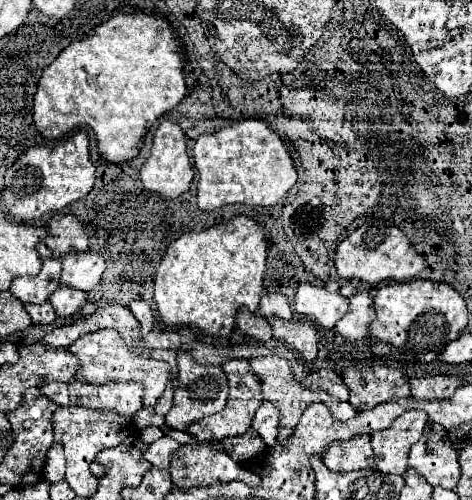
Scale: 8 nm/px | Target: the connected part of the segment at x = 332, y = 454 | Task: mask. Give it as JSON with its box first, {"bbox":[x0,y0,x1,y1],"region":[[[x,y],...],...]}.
{"bbox":[323,436,375,472],"region":[[[357,436],[345,442],[333,442],[329,450],[323,454],[323,464],[333,472],[351,472],[373,468],[375,456],[371,450],[369,436]]]}

